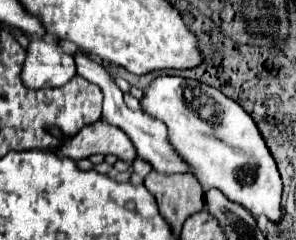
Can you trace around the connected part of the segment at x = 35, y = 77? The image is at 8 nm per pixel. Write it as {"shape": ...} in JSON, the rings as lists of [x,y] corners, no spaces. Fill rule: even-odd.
{"shape":[[[33,38],[23,64],[23,84],[27,88],[59,88],[75,76],[75,60],[55,40]]]}

